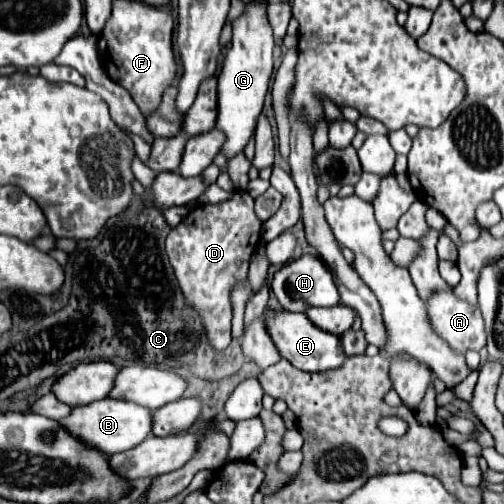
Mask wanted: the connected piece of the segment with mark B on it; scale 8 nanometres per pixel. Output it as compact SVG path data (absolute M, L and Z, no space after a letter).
M103 398L103 400L91 402L87 406L75 408L75 414L71 414L71 418L63 418L59 422L63 422L67 426L67 430L73 430L79 440L87 442L87 446L107 450L107 454L117 454L117 452L139 446L147 436L151 436L153 410L139 406L135 402Z

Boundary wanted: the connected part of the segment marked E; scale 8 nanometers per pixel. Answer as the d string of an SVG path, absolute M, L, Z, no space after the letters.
M265 310L265 314L267 314L269 334L271 334L279 354L285 360L289 360L295 368L305 370L305 372L325 372L325 370L333 370L333 368L341 368L345 364L347 354L339 342L339 336L317 328L315 324L311 324L311 320L305 314L291 314L287 310L281 310L281 312Z

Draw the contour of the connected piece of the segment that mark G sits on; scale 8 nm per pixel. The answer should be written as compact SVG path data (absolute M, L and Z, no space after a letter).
M249 2L245 14L233 22L233 44L227 52L225 66L219 74L219 86L217 86L217 124L215 128L225 134L225 142L221 146L221 154L227 158L227 162L241 154L245 146L249 144L257 118L263 110L265 94L269 88L269 80L273 74L273 34L271 26L265 16L267 4L255 4Z

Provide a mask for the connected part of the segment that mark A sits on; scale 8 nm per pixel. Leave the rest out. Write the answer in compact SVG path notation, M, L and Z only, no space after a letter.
M439 290L425 300L425 308L427 308L427 316L429 316L429 324L431 324L433 332L439 334L439 338L443 342L447 342L455 354L465 356L469 350L479 352L485 346L487 336L485 336L483 316L481 316L481 310L477 304L457 298L453 290Z

